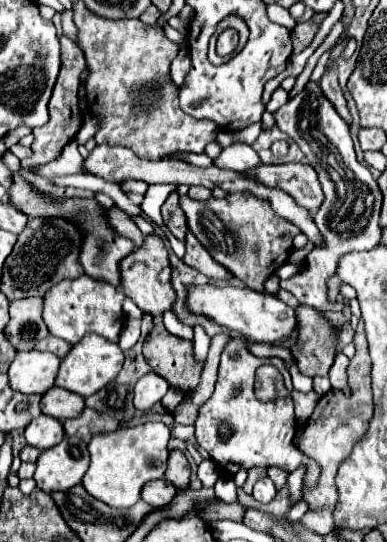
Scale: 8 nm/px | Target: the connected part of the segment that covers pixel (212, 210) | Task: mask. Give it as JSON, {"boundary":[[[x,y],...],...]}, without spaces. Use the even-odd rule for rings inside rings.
{"boundary":[[[228,194],[226,198],[210,200],[192,200],[182,196],[180,206],[188,218],[188,228],[212,258],[256,292],[262,292],[264,280],[288,260],[292,240],[300,234],[292,222],[278,218],[266,200],[258,200],[250,194]]]}

